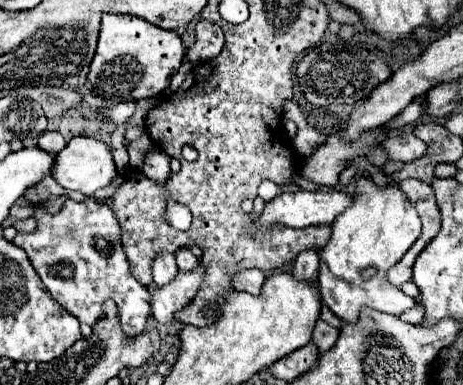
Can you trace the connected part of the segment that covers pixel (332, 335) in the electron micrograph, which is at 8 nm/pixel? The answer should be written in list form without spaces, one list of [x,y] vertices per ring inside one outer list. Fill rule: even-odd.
[[[317,320],[315,330],[313,330],[313,342],[319,348],[319,354],[325,354],[337,342],[337,336],[339,336],[339,328],[333,328],[325,324],[323,320]]]

